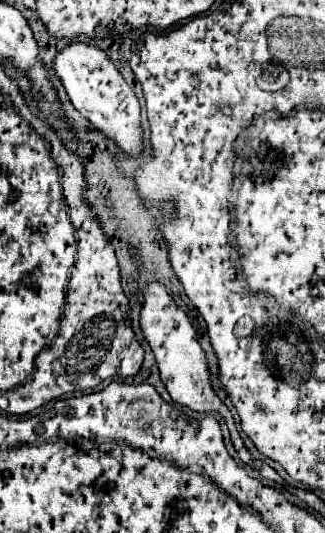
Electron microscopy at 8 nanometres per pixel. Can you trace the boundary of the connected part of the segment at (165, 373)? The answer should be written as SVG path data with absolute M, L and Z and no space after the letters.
M148 283L148 285L142 287L142 293L144 293L144 303L142 303L140 325L142 325L142 331L146 335L146 341L152 347L152 353L156 357L156 363L158 363L158 369L160 369L160 375L162 375L162 381L164 381L172 401L180 403L180 405L184 405L192 411L198 411L198 413L221 414L240 459L245 464L251 465L254 458L245 448L231 412L222 403L220 397L216 395L216 391L210 383L210 367L208 367L208 361L206 361L206 353L198 343L196 329L194 329L190 317L174 303L174 299L166 293L166 289L162 285Z

